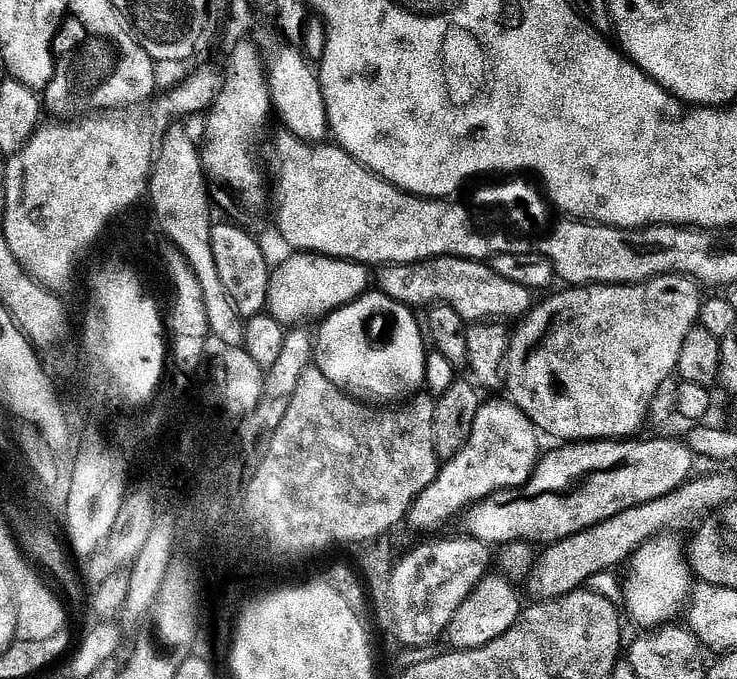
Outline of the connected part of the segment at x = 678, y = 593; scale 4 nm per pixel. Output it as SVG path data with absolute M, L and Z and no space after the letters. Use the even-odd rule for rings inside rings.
M649 542L642 545L630 561L633 576L626 580L626 600L634 612L638 623L644 626L660 626L671 621L678 604L687 597L694 586L694 576L683 561L668 548L663 548L660 542Z

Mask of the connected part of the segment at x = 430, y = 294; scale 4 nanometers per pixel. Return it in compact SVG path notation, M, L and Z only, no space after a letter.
M439 256L433 260L421 260L418 264L388 266L383 272L381 287L391 300L409 306L432 306L443 302L472 326L506 320L516 322L528 316L534 307L533 289L518 286L518 282L510 282L510 278L502 278L502 274L495 272L488 262Z

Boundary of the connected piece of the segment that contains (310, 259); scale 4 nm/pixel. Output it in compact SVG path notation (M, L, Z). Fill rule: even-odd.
M310 252L292 254L292 257L282 261L280 269L276 268L274 272L274 296L275 299L276 296L280 299L280 312L278 311L280 323L284 326L296 326L301 323L299 320L304 320L307 316L316 315L320 318L354 302L369 291L368 272L370 272L369 265L358 264L355 260L338 260L334 256L317 256Z

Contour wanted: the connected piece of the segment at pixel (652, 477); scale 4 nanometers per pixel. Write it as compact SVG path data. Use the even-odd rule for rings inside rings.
M620 438L605 442L576 442L562 446L558 452L543 457L536 466L536 472L521 488L513 492L500 492L478 504L467 515L468 528L473 540L480 540L489 546L503 546L516 540L531 541L536 546L556 544L587 528L598 526L614 518L622 510L654 502L676 488L688 483L692 472L694 455L687 443L676 440L636 440Z

